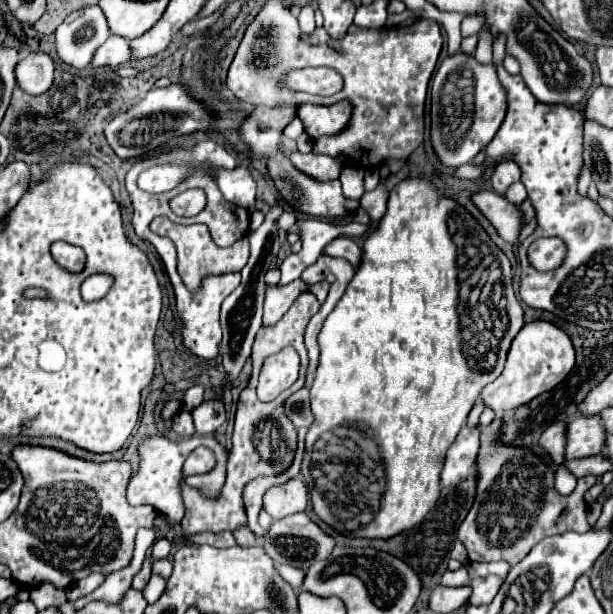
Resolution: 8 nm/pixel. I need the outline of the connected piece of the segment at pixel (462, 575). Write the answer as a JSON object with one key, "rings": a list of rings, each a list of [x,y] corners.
{"rings":[[[465,567],[457,569],[457,571],[445,571],[445,575],[441,577],[441,585],[447,587],[461,587],[461,585],[469,585],[469,577]]]}

